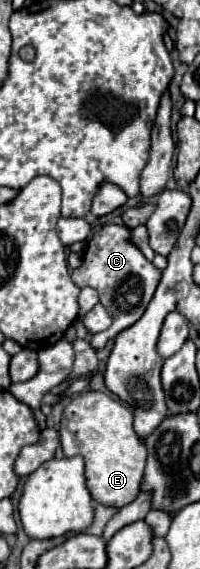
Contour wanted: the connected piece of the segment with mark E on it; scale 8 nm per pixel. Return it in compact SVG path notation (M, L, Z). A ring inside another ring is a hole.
M88 390L74 394L64 408L58 430L62 450L66 456L78 454L84 458L86 486L92 498L100 504L120 508L122 504L130 504L140 492L146 466L146 446L136 436L132 422L132 410L104 392Z

